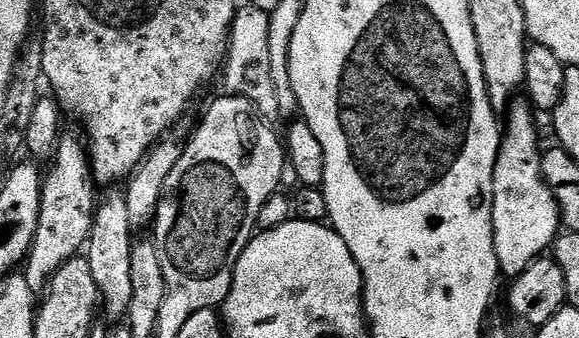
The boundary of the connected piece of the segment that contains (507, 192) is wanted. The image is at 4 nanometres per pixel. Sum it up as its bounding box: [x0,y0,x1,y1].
[492,99,562,278]

